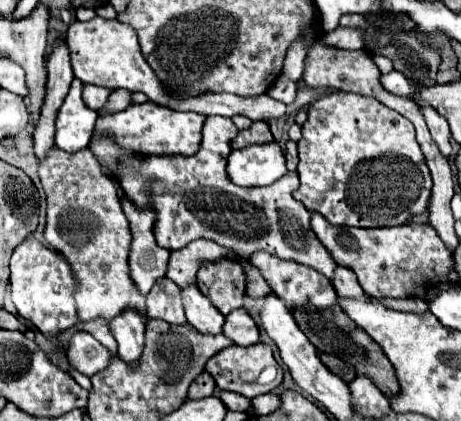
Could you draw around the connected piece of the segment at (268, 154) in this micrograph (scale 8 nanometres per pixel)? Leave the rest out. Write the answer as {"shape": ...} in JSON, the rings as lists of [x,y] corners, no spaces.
{"shape":[[[278,142],[250,144],[228,156],[228,174],[240,186],[270,186],[286,172],[286,158]]]}

